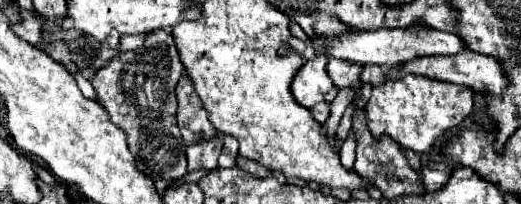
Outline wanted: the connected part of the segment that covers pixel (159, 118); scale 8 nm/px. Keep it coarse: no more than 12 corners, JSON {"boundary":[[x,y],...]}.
{"boundary":[[157,30],[91,86],[151,180],[187,172],[177,82]]}

